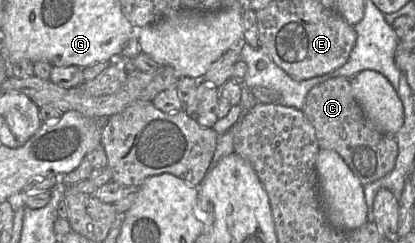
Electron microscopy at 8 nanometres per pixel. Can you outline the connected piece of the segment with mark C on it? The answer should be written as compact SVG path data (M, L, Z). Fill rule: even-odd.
M334 77L314 86L305 98L302 111L315 129L319 147L336 151L363 186L385 177L394 169L397 142L394 136L376 130L367 121L353 96L350 78Z

